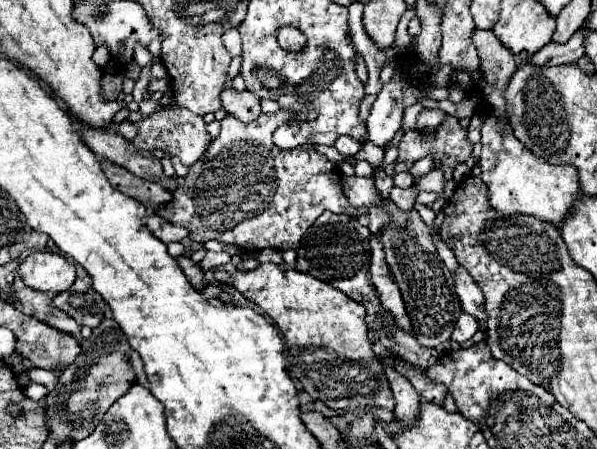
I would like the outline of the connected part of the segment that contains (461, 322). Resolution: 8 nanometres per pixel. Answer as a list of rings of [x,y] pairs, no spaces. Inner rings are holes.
[[[461,313],[461,317],[457,319],[457,325],[455,325],[455,329],[453,329],[451,339],[457,341],[457,343],[463,343],[463,341],[471,339],[475,333],[477,333],[475,317],[471,317],[471,315],[467,315],[467,313]]]

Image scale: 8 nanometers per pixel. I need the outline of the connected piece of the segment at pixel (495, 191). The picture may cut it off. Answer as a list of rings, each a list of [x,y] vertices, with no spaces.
[[[489,115],[481,127],[481,179],[489,187],[489,203],[503,215],[533,215],[555,227],[561,227],[569,217],[571,207],[579,199],[579,175],[571,165],[553,167],[547,161],[531,155],[507,127],[501,131],[499,119]]]

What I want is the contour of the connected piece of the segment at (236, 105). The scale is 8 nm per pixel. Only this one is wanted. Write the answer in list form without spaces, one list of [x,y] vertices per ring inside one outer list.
[[[225,89],[221,93],[221,101],[223,107],[243,123],[251,123],[255,121],[255,117],[261,115],[261,99],[251,95],[249,91],[239,93],[235,89]]]

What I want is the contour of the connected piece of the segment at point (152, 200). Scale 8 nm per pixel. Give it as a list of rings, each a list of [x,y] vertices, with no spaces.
[[[103,161],[101,169],[115,189],[119,189],[121,193],[141,201],[149,211],[155,211],[159,205],[165,205],[167,201],[171,201],[171,191],[167,191],[165,187],[159,187],[157,183],[143,181],[143,179],[131,175],[129,171],[121,169],[115,163]]]

